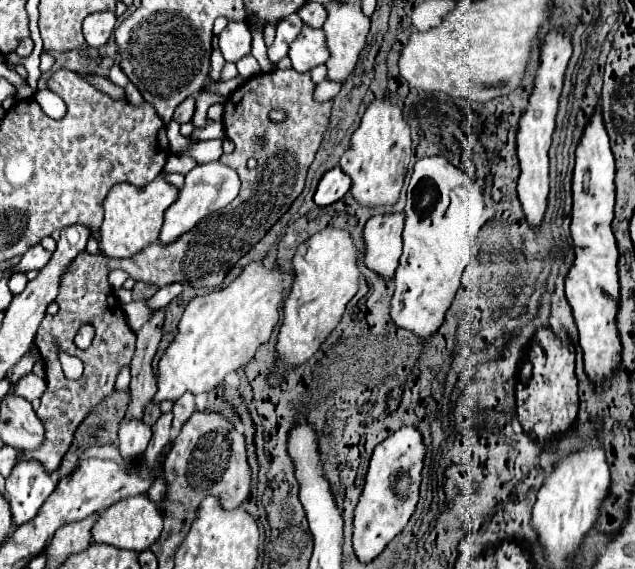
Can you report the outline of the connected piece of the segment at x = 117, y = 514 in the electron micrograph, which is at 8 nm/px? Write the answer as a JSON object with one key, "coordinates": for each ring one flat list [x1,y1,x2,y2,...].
{"coordinates":[[145,495,127,497,127,499,113,503,111,507,107,507,101,513,99,521,93,525,93,541,109,543,119,549,131,549,131,551,141,553,141,551,149,549,159,539,161,527,163,527,163,515,149,497,145,497]]}

